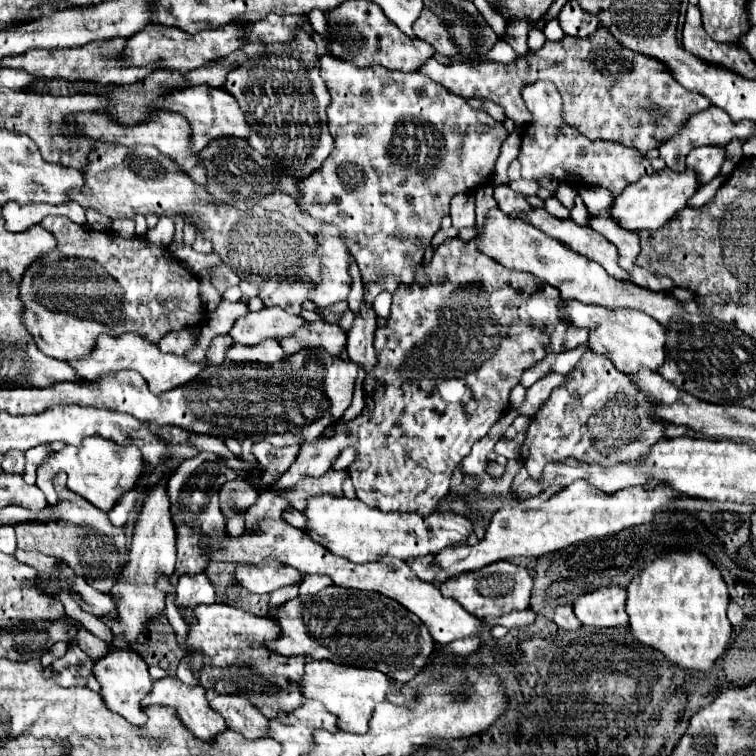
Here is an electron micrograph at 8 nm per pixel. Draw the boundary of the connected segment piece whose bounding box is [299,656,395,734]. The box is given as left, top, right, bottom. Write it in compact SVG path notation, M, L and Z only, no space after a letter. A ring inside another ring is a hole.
M305 658L305 674L299 680L299 690L305 698L319 700L325 704L337 718L337 728L343 732L357 732L365 734L369 730L369 718L373 714L373 708L385 700L385 694L395 686L393 680L389 680L383 672L373 668L357 668L357 666L343 666L333 664L329 660L313 660Z

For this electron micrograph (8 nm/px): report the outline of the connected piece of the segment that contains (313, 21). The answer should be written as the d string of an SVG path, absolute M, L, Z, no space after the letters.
M311 10L307 18L309 18L309 24L313 26L313 30L317 34L327 36L327 18L325 18L325 14L321 10Z

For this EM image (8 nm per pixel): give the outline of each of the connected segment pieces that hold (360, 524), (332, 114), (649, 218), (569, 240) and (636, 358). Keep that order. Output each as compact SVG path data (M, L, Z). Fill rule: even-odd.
M323 494L309 498L303 514L307 518L307 524L303 528L305 534L309 534L309 538L313 538L317 544L325 546L333 554L349 558L351 562L373 562L383 556L409 560L427 554L439 554L447 546L477 544L471 522L461 516L449 516L449 512L445 512L445 520L443 514L422 516L413 512L381 512L361 500ZM459 522L463 524L463 532L457 530Z
M329 54L321 56L319 64L321 78L331 94L327 116L335 148L319 172L299 182L301 198L297 200L297 206L309 216L337 226L341 234L349 238L349 250L361 268L365 300L373 302L379 292L393 294L401 284L413 282L415 266L421 264L425 248L441 228L441 218L449 214L449 202L455 194L451 178L479 178L481 186L481 176L493 174L499 148L509 132L501 122L495 122L481 110L473 110L465 98L449 94L445 86L425 78L423 74L407 74L401 70L387 70L383 66L359 68L351 60L339 60ZM397 126L429 126L429 130L433 130L433 138L441 142L437 162L433 162L433 166L425 166L425 170L417 170L417 166L401 166L401 162L393 158Z
M669 168L661 172L653 172L651 176L643 176L637 182L629 184L621 196L617 196L615 206L611 208L613 218L631 232L639 230L657 230L673 216L677 216L679 210L689 206L689 198L697 194L701 188L701 182L697 182L697 172L695 170L685 170L685 172L673 172Z
M543 208L515 212L511 216L525 218L547 236L559 240L563 246L569 246L569 250L601 264L609 274L613 274L613 278L629 280L629 274L621 270L621 266L617 264L617 248L613 248L611 242L605 242L605 238L601 238L601 234L597 234L593 228L579 226L573 220L559 220L549 212L545 212Z
M565 302L561 306L561 318L571 326L587 328L589 348L595 354L607 356L617 366L617 370L625 374L635 374L643 366L655 372L665 362L665 326L657 324L639 310L605 310L603 306Z

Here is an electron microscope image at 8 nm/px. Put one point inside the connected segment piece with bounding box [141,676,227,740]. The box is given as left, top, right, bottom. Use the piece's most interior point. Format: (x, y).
(189, 701)

